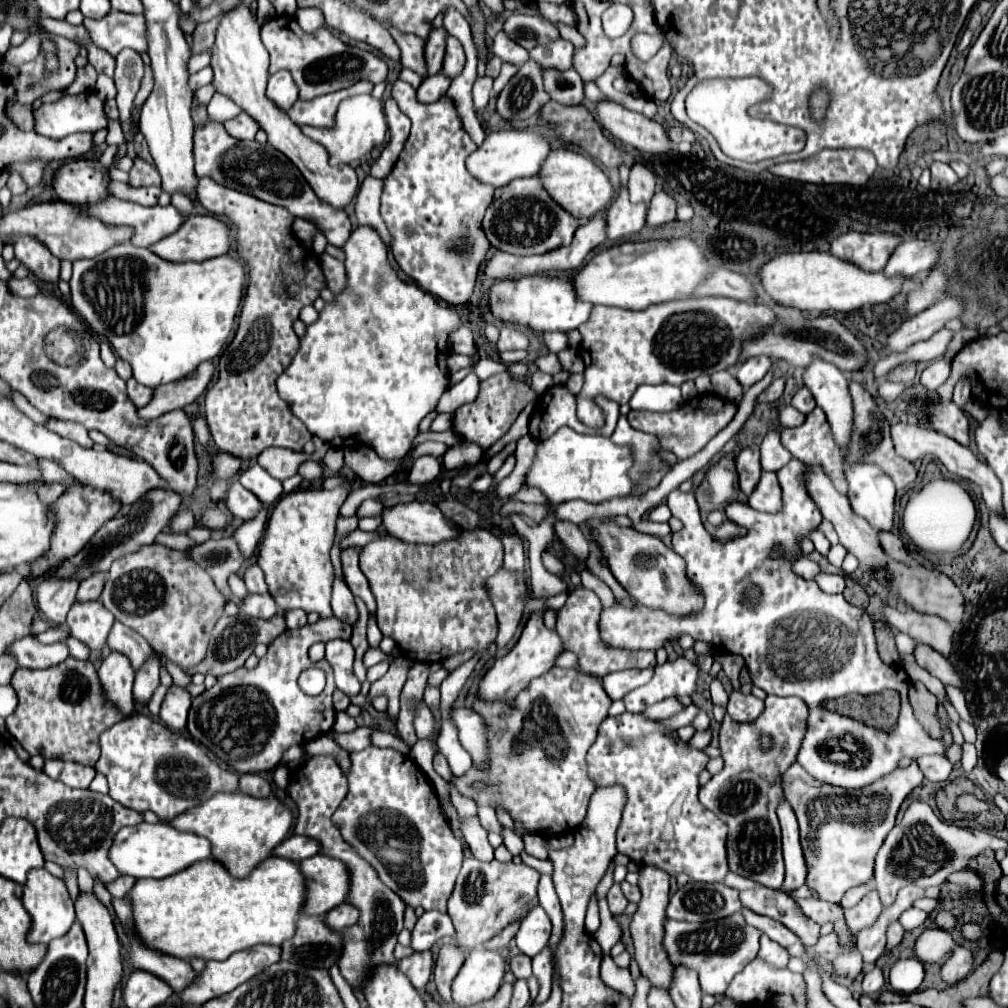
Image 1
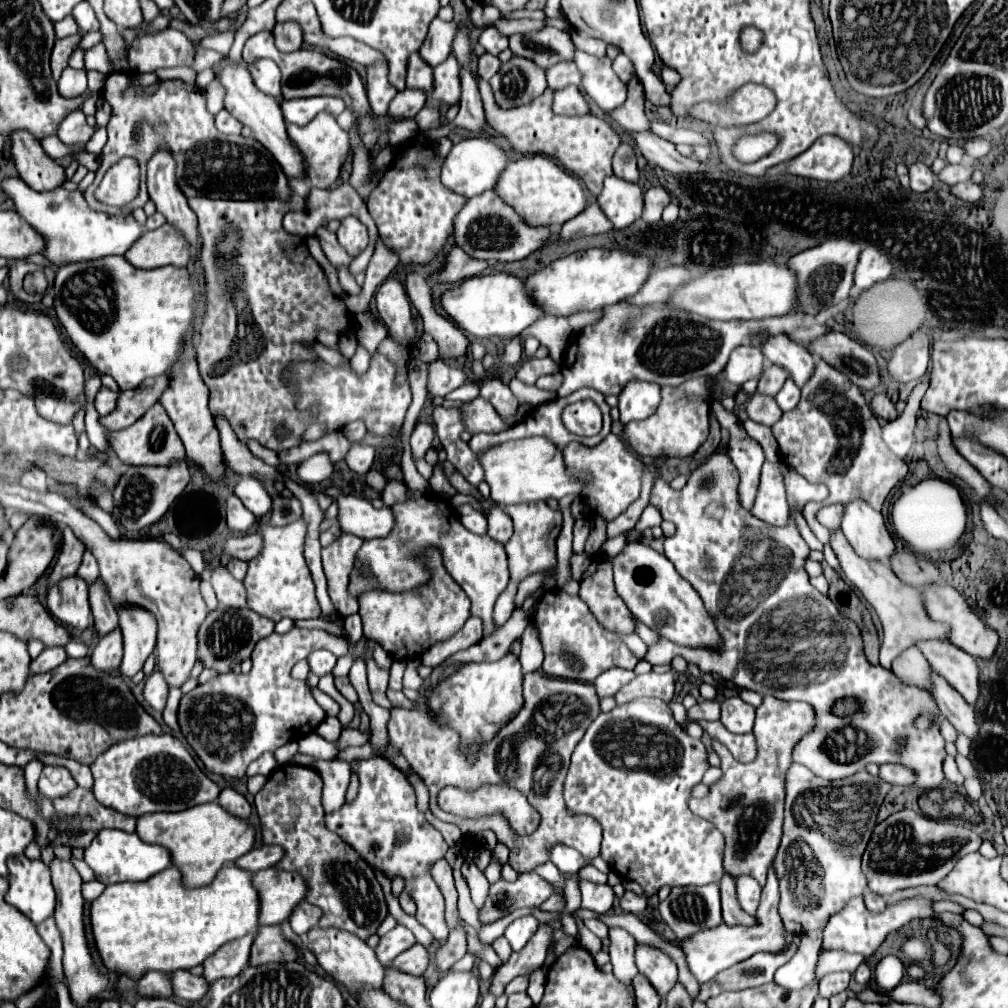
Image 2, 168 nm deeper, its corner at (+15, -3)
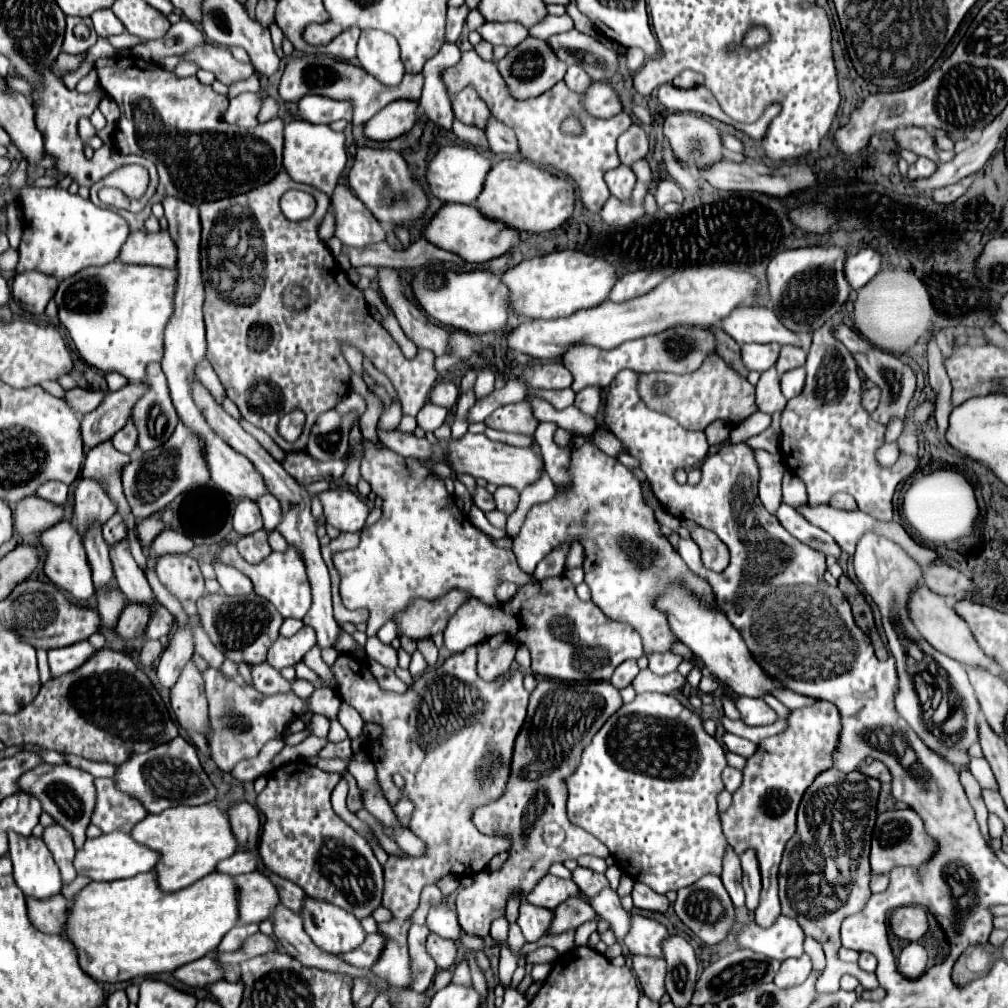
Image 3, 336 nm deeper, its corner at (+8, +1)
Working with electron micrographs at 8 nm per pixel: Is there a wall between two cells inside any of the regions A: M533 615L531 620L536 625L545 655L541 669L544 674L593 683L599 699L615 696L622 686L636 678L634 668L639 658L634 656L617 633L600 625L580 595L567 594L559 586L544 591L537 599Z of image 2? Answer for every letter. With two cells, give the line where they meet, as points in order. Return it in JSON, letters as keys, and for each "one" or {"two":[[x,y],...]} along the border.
{"A":{"two":[[633,671],[616,666],[611,667],[602,671],[593,682]]}}

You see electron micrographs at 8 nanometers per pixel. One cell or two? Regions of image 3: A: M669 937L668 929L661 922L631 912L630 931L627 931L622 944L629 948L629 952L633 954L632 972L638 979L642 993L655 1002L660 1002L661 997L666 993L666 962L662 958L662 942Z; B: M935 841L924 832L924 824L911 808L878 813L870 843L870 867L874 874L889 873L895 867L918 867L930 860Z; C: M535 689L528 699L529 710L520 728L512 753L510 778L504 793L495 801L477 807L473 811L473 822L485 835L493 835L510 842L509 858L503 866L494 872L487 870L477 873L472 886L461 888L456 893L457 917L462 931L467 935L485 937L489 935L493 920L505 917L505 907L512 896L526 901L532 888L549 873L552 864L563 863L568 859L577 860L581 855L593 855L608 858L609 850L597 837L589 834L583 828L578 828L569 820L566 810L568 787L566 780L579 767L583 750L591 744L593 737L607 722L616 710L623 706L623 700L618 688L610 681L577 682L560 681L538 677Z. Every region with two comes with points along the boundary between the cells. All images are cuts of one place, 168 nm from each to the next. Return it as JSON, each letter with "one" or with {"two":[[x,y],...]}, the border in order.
{"A":{"two":[[633,955],[641,954],[661,958]]},"B":"one","C":"one"}

